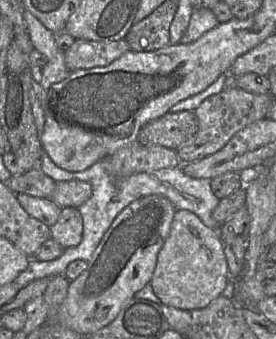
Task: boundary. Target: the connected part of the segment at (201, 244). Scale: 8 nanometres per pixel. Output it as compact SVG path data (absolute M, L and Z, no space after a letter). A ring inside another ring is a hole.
M177 209L171 229L157 256L150 284L160 301L182 310L201 309L222 296L228 283L224 244L216 229L204 225L194 213Z

